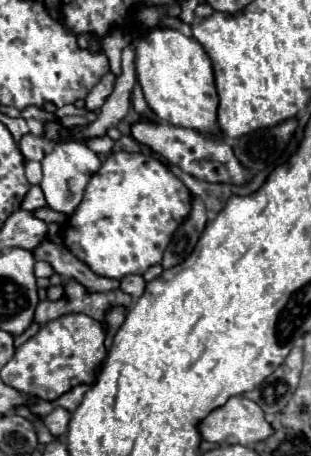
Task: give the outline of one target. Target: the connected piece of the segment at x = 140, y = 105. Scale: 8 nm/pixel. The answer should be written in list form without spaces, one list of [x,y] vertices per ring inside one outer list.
[[[138,83],[134,85],[132,105],[134,105],[134,109],[136,109],[138,113],[148,113],[148,105],[146,105],[146,101],[144,101],[144,97],[142,97],[142,89],[140,89],[140,85],[138,85]]]

